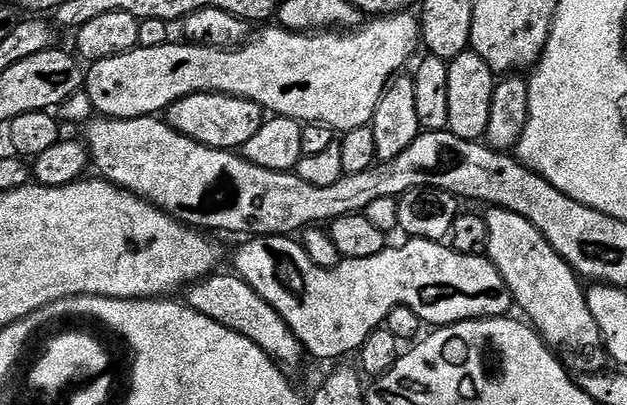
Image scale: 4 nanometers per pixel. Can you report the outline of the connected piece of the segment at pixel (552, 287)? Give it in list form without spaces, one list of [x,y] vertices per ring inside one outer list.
[[[497,206],[488,209],[485,217],[489,228],[486,257],[491,259],[497,272],[501,272],[514,305],[523,309],[522,317],[539,331],[539,337],[552,350],[579,354],[575,358],[577,365],[588,366],[586,369],[591,372],[602,371],[605,354],[600,349],[597,320],[593,320],[593,312],[589,312],[585,286],[579,275],[525,216]]]

